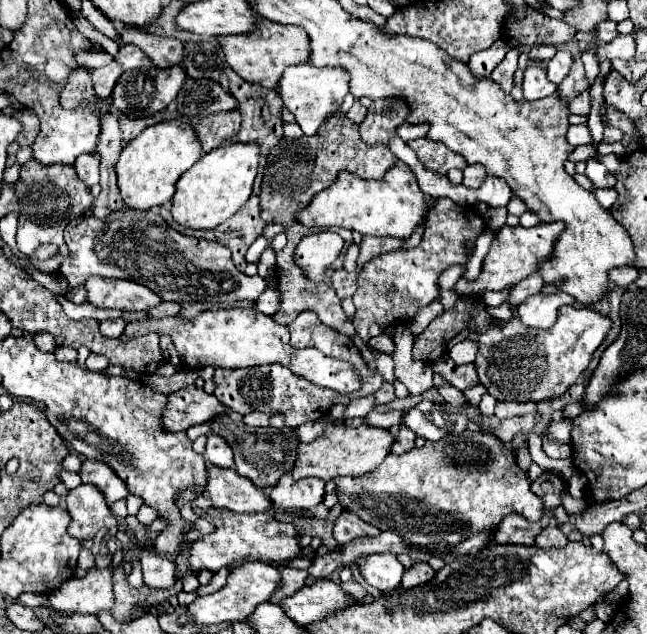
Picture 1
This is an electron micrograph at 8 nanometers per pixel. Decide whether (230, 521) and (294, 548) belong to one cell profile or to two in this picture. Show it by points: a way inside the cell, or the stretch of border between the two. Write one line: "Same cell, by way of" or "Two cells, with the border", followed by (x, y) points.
Same cell, by way of (274, 543)

